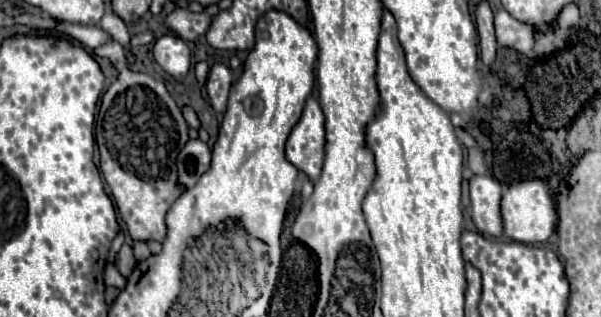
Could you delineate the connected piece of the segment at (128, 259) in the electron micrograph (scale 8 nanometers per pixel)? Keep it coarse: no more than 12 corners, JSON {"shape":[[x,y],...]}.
{"shape":[[129,245],[119,251],[117,269],[129,277],[135,269],[135,257]]}

